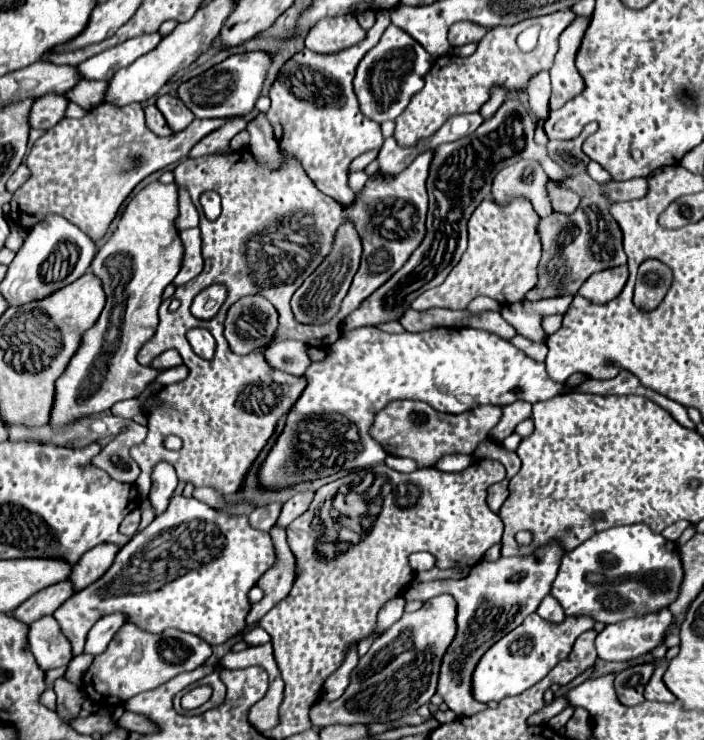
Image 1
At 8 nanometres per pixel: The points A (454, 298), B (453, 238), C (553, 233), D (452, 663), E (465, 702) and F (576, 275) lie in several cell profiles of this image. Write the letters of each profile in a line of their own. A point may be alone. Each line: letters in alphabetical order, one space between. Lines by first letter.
A
B
C F
D E

